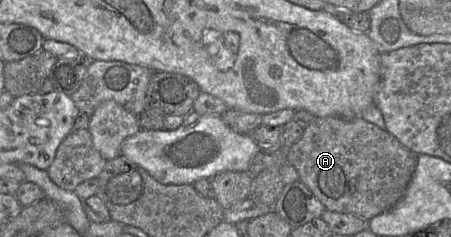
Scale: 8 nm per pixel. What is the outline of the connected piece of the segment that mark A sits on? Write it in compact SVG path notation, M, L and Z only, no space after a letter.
M315 117L305 126L301 138L287 149L287 162L298 172L306 185L326 210L352 214L369 220L392 209L406 194L412 180L418 155L403 146L385 128L358 117Z

